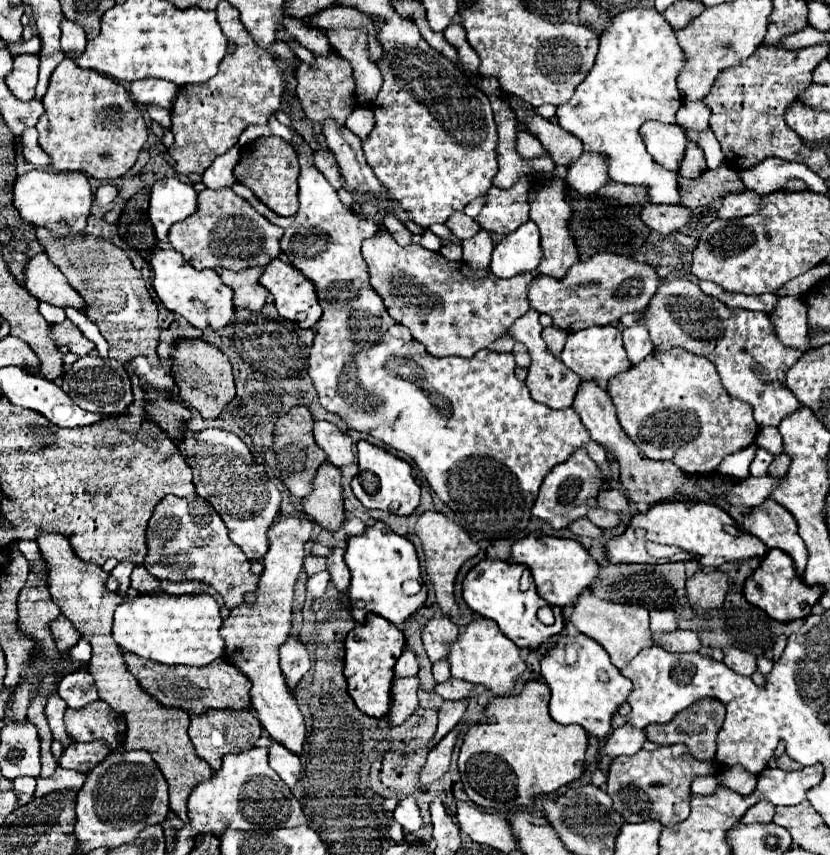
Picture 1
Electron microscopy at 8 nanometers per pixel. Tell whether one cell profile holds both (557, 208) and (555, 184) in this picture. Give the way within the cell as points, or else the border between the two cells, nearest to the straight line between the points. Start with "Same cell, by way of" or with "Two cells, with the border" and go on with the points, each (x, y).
Same cell, by way of (554, 196)

